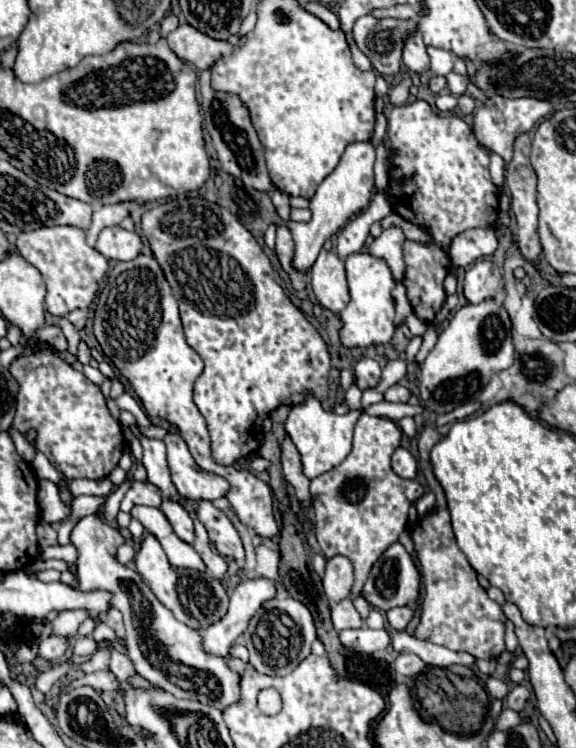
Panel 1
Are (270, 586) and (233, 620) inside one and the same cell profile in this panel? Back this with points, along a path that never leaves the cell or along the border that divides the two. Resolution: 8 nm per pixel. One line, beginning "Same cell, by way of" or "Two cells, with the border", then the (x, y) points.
Same cell, by way of (251, 604)

